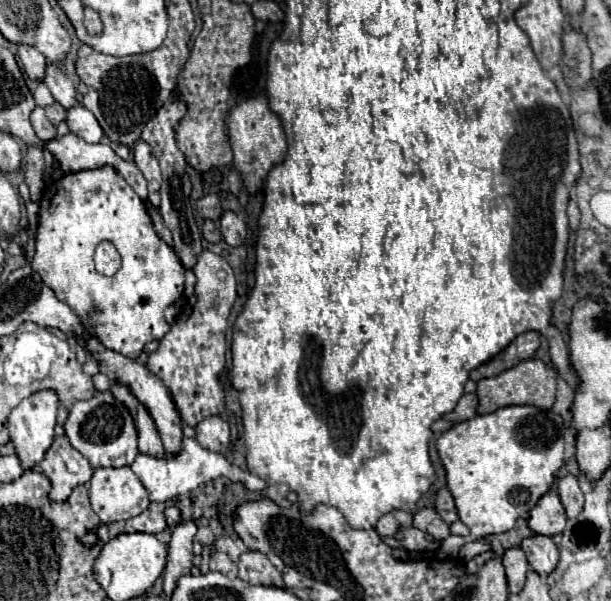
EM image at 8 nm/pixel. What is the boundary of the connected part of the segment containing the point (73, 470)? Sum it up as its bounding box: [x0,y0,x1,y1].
[39,436,93,502]

